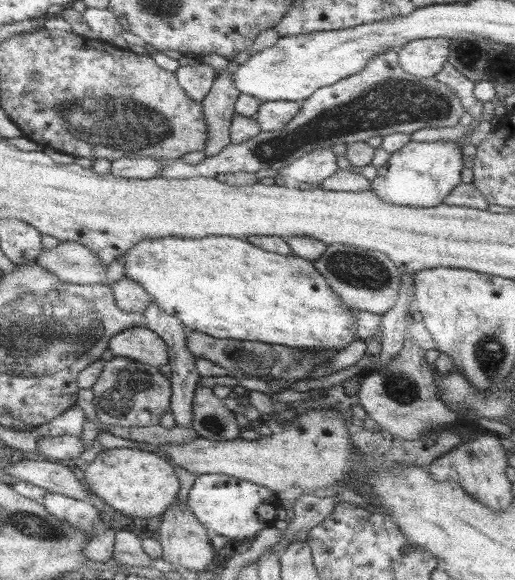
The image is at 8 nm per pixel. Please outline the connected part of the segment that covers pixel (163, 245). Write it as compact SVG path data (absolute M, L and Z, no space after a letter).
M211 236L203 239L168 237L144 240L133 250L124 254L123 257L126 258L126 277L134 278L137 282L140 282L154 296L154 300L161 305L161 308L164 308L168 313L173 314L173 316L180 318L189 330L207 333L222 339L236 338L244 341L267 342L269 344L290 346L296 349L300 347L311 348L313 346L319 348L345 348L353 340L357 339L356 332L358 330L356 329L356 318L352 311L355 308L347 305L347 302L331 288L327 278L319 272L314 261L310 261L309 259L301 258L297 255L287 256L286 254L265 250L263 247L257 246L246 239L231 236Z

